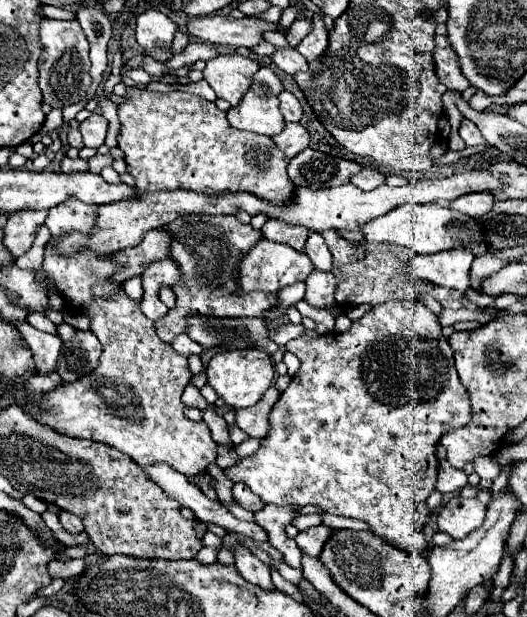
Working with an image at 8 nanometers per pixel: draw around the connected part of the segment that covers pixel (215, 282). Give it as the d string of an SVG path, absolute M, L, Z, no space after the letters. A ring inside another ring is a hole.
M191 215L179 217L167 225L167 231L173 237L171 243L171 259L179 263L181 281L173 285L177 295L177 307L171 309L163 321L157 321L157 333L165 343L173 343L173 339L185 333L187 315L201 317L255 317L269 307L275 305L277 295L265 293L249 293L247 297L235 295L237 291L237 261L239 255L251 249L255 241L261 237L261 231L251 225L241 223L235 215Z

